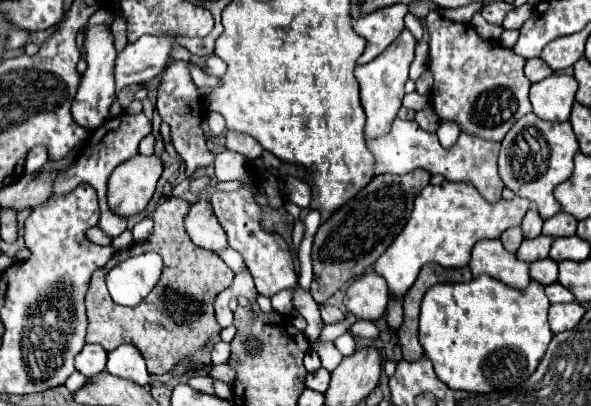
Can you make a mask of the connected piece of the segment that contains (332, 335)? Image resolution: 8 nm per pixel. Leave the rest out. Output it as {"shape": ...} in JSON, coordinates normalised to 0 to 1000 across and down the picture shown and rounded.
{"shape":[[[589,771],[582,791],[575,791],[575,796],[562,796],[562,800],[552,800],[552,805],[548,805],[548,825],[545,825],[545,830],[548,830],[552,840],[565,840],[565,835],[569,835],[569,830],[575,830],[579,820],[585,820],[585,815],[589,815],[589,805],[592,805],[599,791],[602,791],[602,781],[599,781],[596,771]]]}

